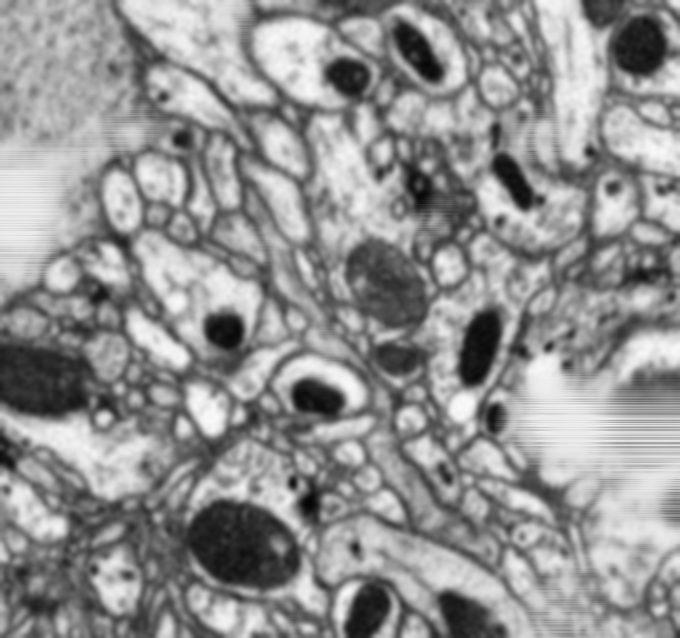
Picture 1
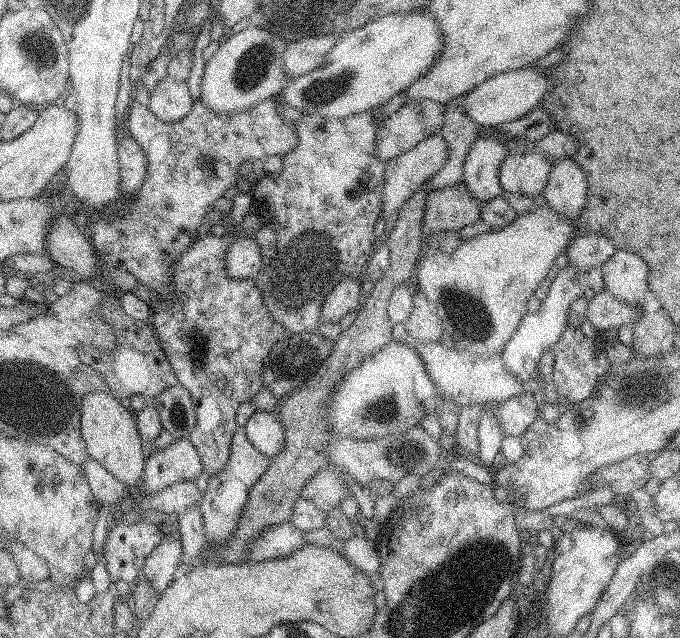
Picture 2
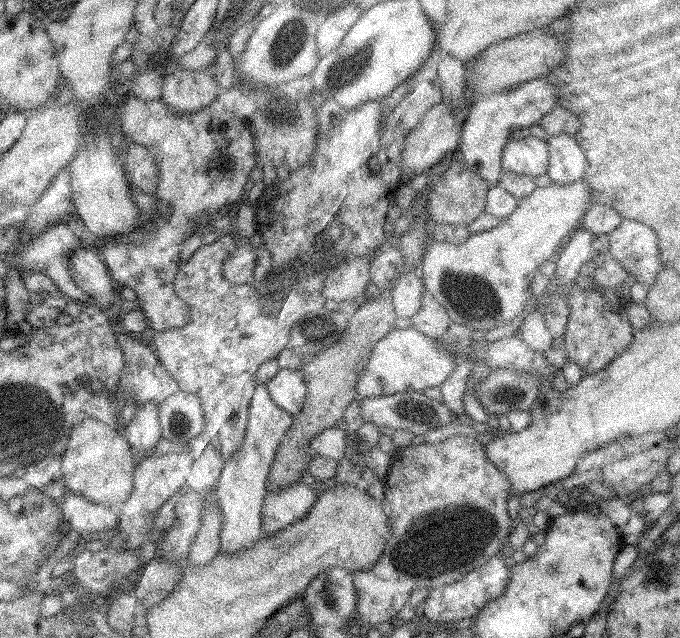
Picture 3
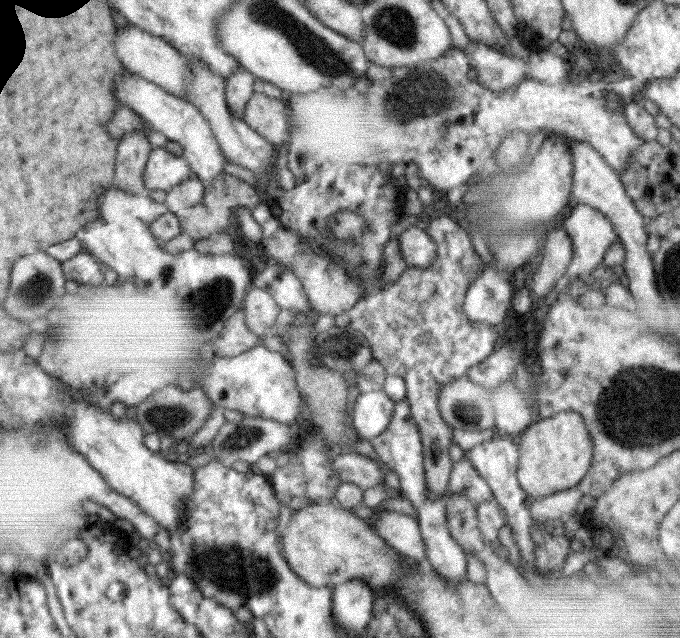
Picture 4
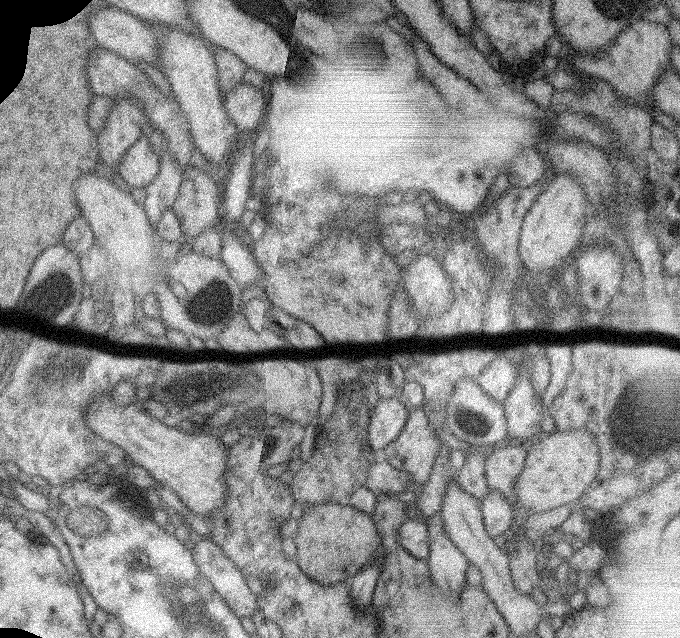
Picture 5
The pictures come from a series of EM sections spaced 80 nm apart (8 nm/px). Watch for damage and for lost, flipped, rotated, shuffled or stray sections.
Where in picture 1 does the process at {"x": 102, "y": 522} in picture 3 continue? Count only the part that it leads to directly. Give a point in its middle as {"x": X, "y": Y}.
{"x": 576, "y": 495}

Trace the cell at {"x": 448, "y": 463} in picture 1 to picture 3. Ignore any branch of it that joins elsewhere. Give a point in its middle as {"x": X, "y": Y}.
{"x": 242, "y": 493}

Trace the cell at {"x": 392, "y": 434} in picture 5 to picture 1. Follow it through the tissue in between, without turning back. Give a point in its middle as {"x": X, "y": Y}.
{"x": 409, "y": 420}

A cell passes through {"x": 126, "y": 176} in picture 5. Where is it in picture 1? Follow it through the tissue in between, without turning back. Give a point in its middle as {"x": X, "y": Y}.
{"x": 159, "y": 178}

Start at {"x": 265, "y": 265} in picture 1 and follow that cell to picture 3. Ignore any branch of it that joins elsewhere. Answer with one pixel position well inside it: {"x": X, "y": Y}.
{"x": 459, "y": 198}

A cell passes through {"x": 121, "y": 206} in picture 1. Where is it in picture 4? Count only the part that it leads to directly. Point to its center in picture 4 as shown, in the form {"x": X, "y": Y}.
{"x": 132, "y": 151}

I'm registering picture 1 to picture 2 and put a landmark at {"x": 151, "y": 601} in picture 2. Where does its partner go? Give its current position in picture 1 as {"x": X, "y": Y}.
{"x": 524, "y": 599}

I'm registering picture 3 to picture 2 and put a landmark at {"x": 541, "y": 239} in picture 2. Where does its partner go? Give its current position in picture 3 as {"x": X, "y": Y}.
{"x": 546, "y": 220}

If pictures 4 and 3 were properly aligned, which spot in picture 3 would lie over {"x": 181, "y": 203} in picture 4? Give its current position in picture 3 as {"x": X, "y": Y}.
{"x": 513, "y": 188}

